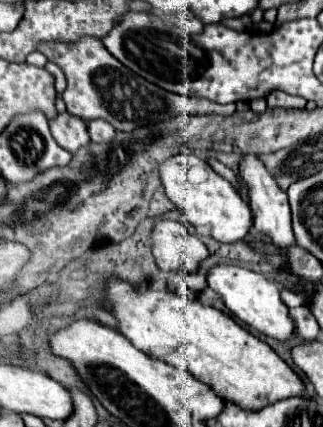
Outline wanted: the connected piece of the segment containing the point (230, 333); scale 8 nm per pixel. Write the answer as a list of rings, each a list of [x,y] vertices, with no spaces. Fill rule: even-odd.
[[[108,280],[110,310],[118,320],[118,330],[144,354],[184,368],[200,382],[208,384],[222,400],[234,402],[242,410],[262,410],[268,404],[292,396],[304,396],[302,378],[260,338],[238,326],[228,314],[180,298],[168,290],[136,290],[122,280]]]

